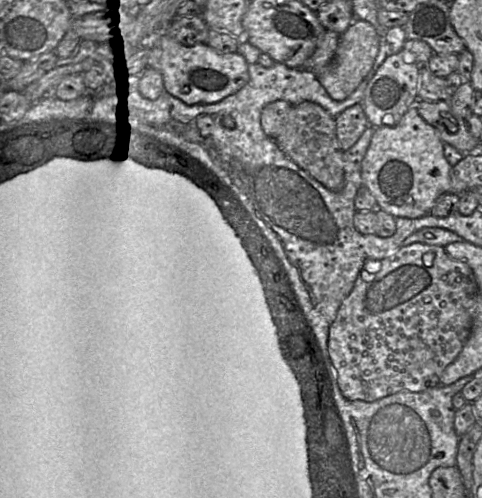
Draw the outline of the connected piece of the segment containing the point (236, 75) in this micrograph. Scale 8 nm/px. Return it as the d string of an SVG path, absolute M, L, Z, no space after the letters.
M164 34L158 45L161 57L158 70L163 76L166 91L187 105L213 104L237 93L249 81L248 63L235 53L219 53L205 43L185 46Z

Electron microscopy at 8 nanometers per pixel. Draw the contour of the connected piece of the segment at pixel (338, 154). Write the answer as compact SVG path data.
M309 101L292 105L274 142L288 158L330 191L339 192L344 188L344 151L337 139L335 118L320 105Z

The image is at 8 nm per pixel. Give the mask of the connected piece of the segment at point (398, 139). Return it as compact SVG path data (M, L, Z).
M412 106L394 127L375 127L362 160L362 184L374 196L377 208L394 218L420 218L430 213L436 201L449 192L451 166L443 153L445 143Z

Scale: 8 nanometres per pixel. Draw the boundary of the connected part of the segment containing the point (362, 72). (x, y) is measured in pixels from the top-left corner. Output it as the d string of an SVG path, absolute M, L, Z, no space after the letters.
M355 19L340 35L335 56L317 79L329 96L336 101L347 99L370 72L379 51L380 39L375 28L367 21Z

